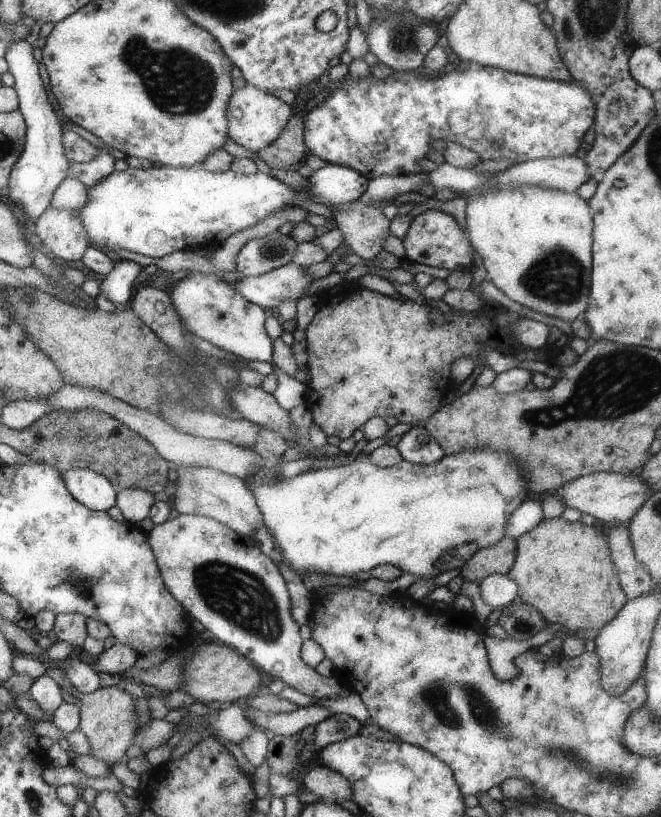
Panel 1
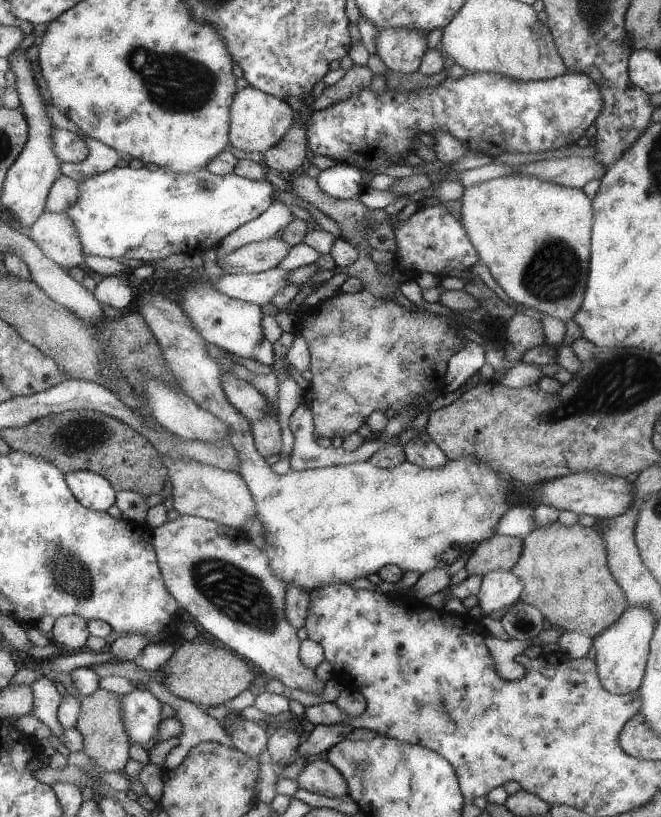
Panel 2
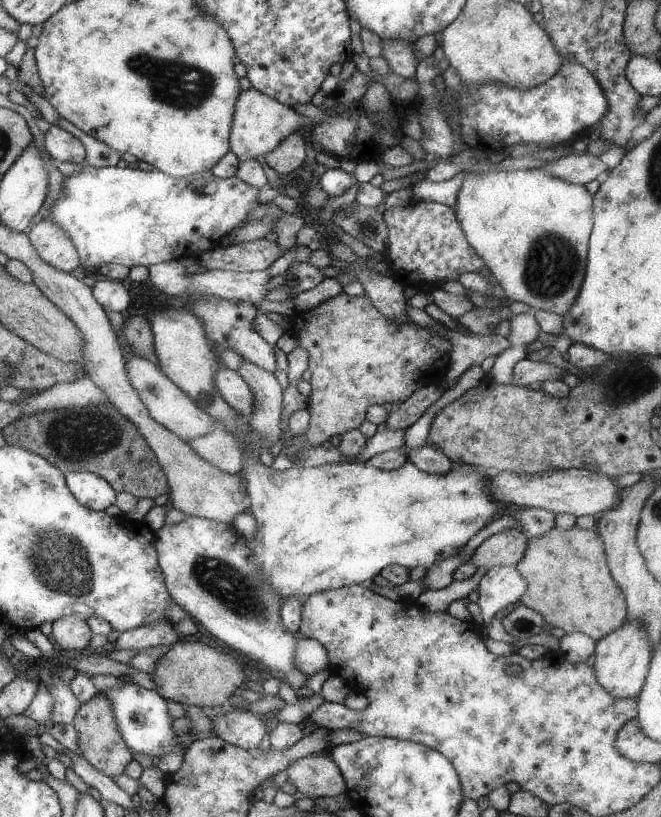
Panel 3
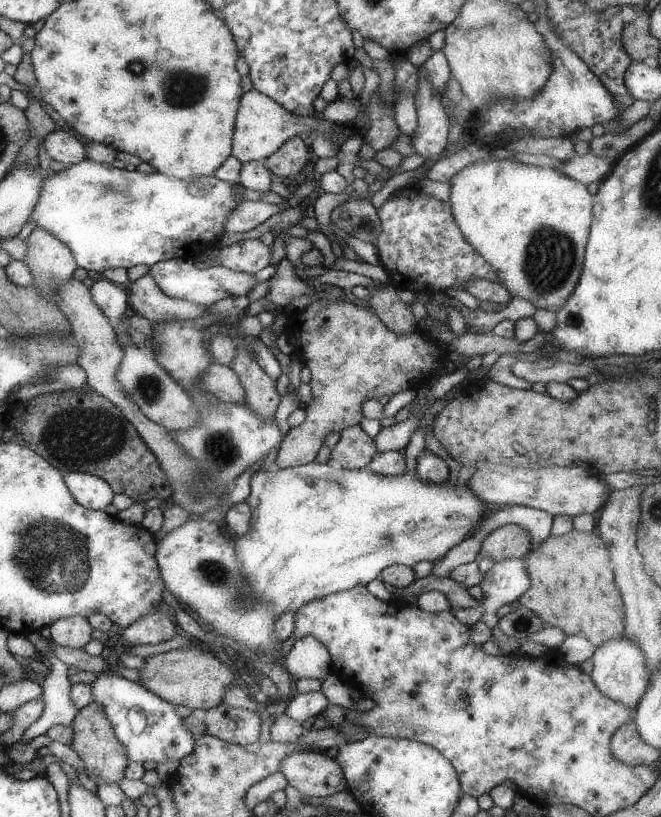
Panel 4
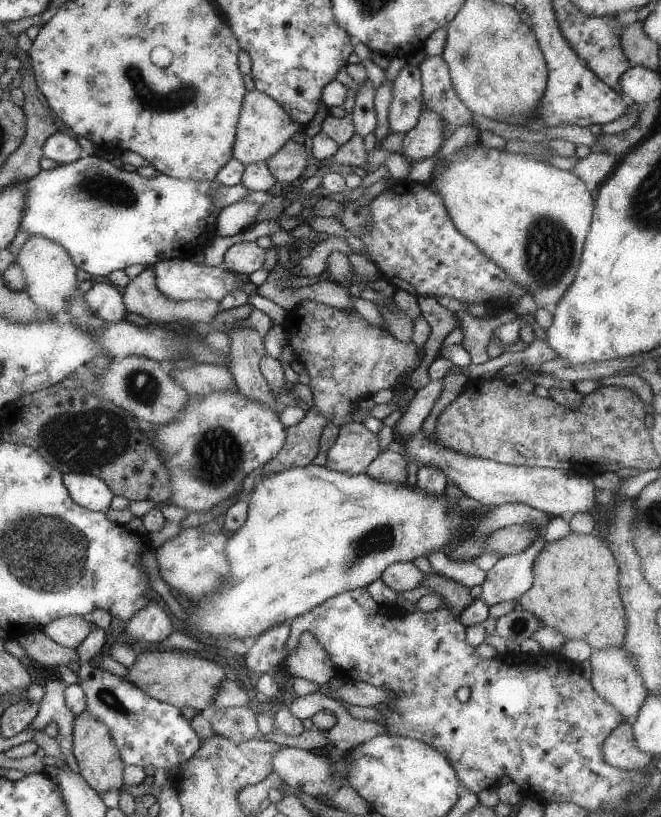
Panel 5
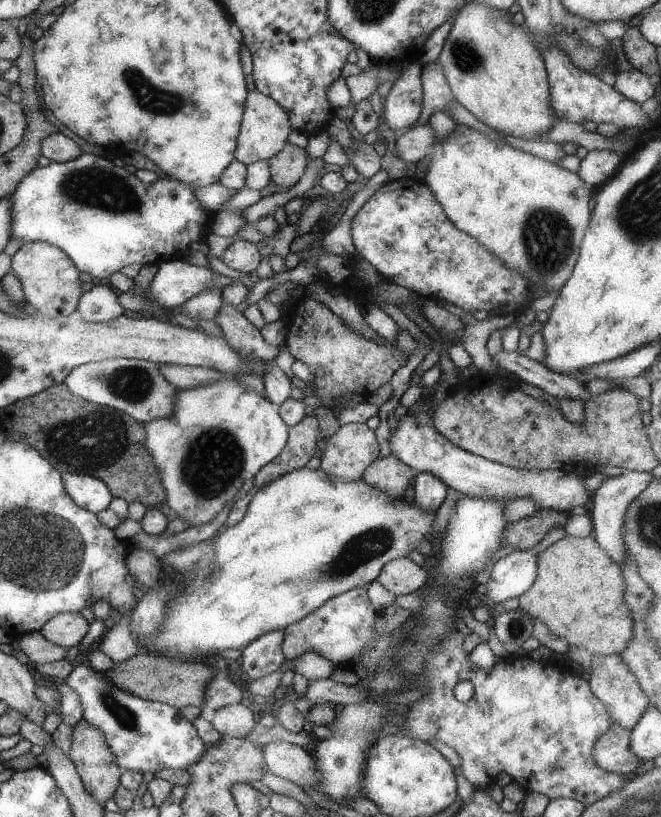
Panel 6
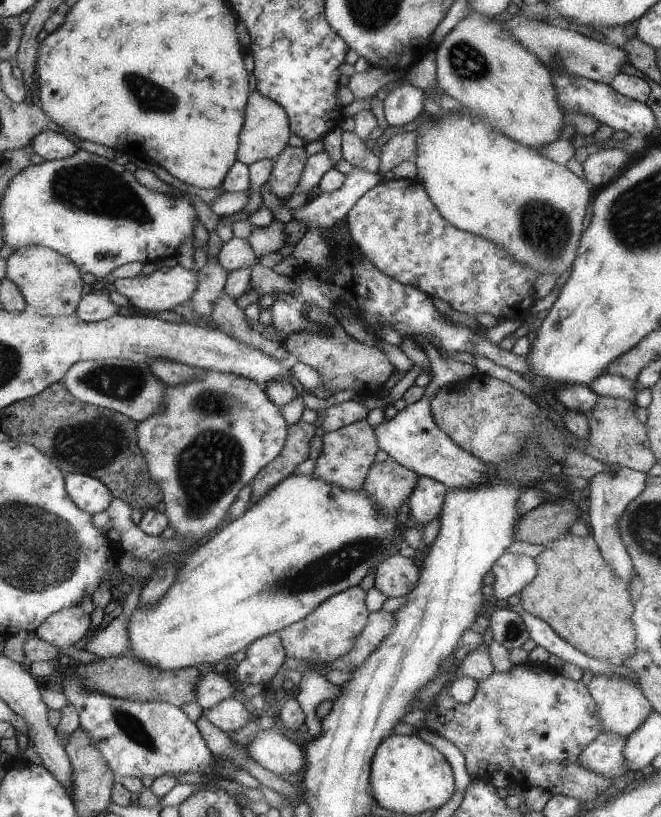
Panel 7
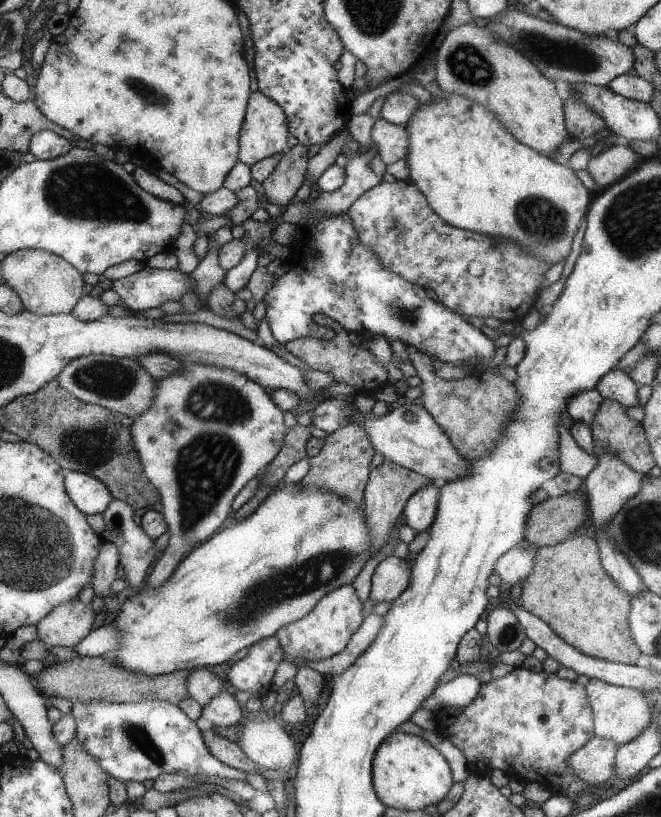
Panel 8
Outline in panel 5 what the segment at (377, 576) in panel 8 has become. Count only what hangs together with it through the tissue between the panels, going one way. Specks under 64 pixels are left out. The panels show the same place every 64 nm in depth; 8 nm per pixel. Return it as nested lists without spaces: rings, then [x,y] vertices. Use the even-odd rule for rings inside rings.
[[[395,562],[383,570],[381,582],[397,592],[407,592],[413,588],[419,588],[425,580],[425,572],[421,572],[413,562]]]

